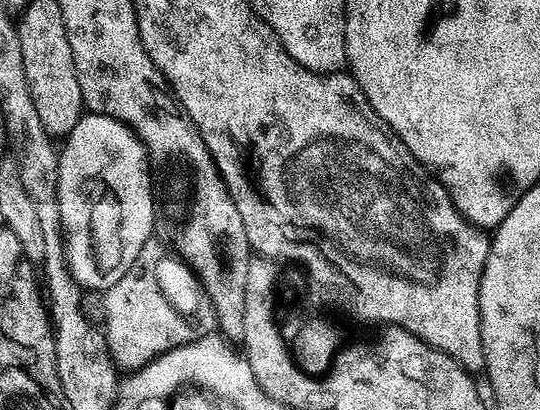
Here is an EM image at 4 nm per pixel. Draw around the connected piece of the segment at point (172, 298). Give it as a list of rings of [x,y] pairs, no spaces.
[[[149,251],[143,259],[134,261],[130,270],[126,270],[126,274],[122,274],[122,278],[118,278],[118,282],[114,282],[114,286],[110,286],[103,293],[102,331],[108,342],[108,353],[112,356],[112,362],[117,369],[142,370],[157,356],[170,351],[171,348],[189,344],[203,336],[211,336],[217,331],[212,302],[207,298],[202,299],[200,281],[196,279],[196,275],[188,269],[187,264],[173,258],[167,251],[159,251]]]

